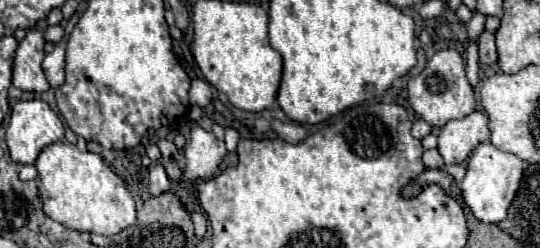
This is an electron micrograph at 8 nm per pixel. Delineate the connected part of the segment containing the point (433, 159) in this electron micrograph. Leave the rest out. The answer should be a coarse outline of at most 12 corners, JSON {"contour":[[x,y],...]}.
{"contour":[[437,149],[423,153],[425,167],[443,167],[443,157]]}

